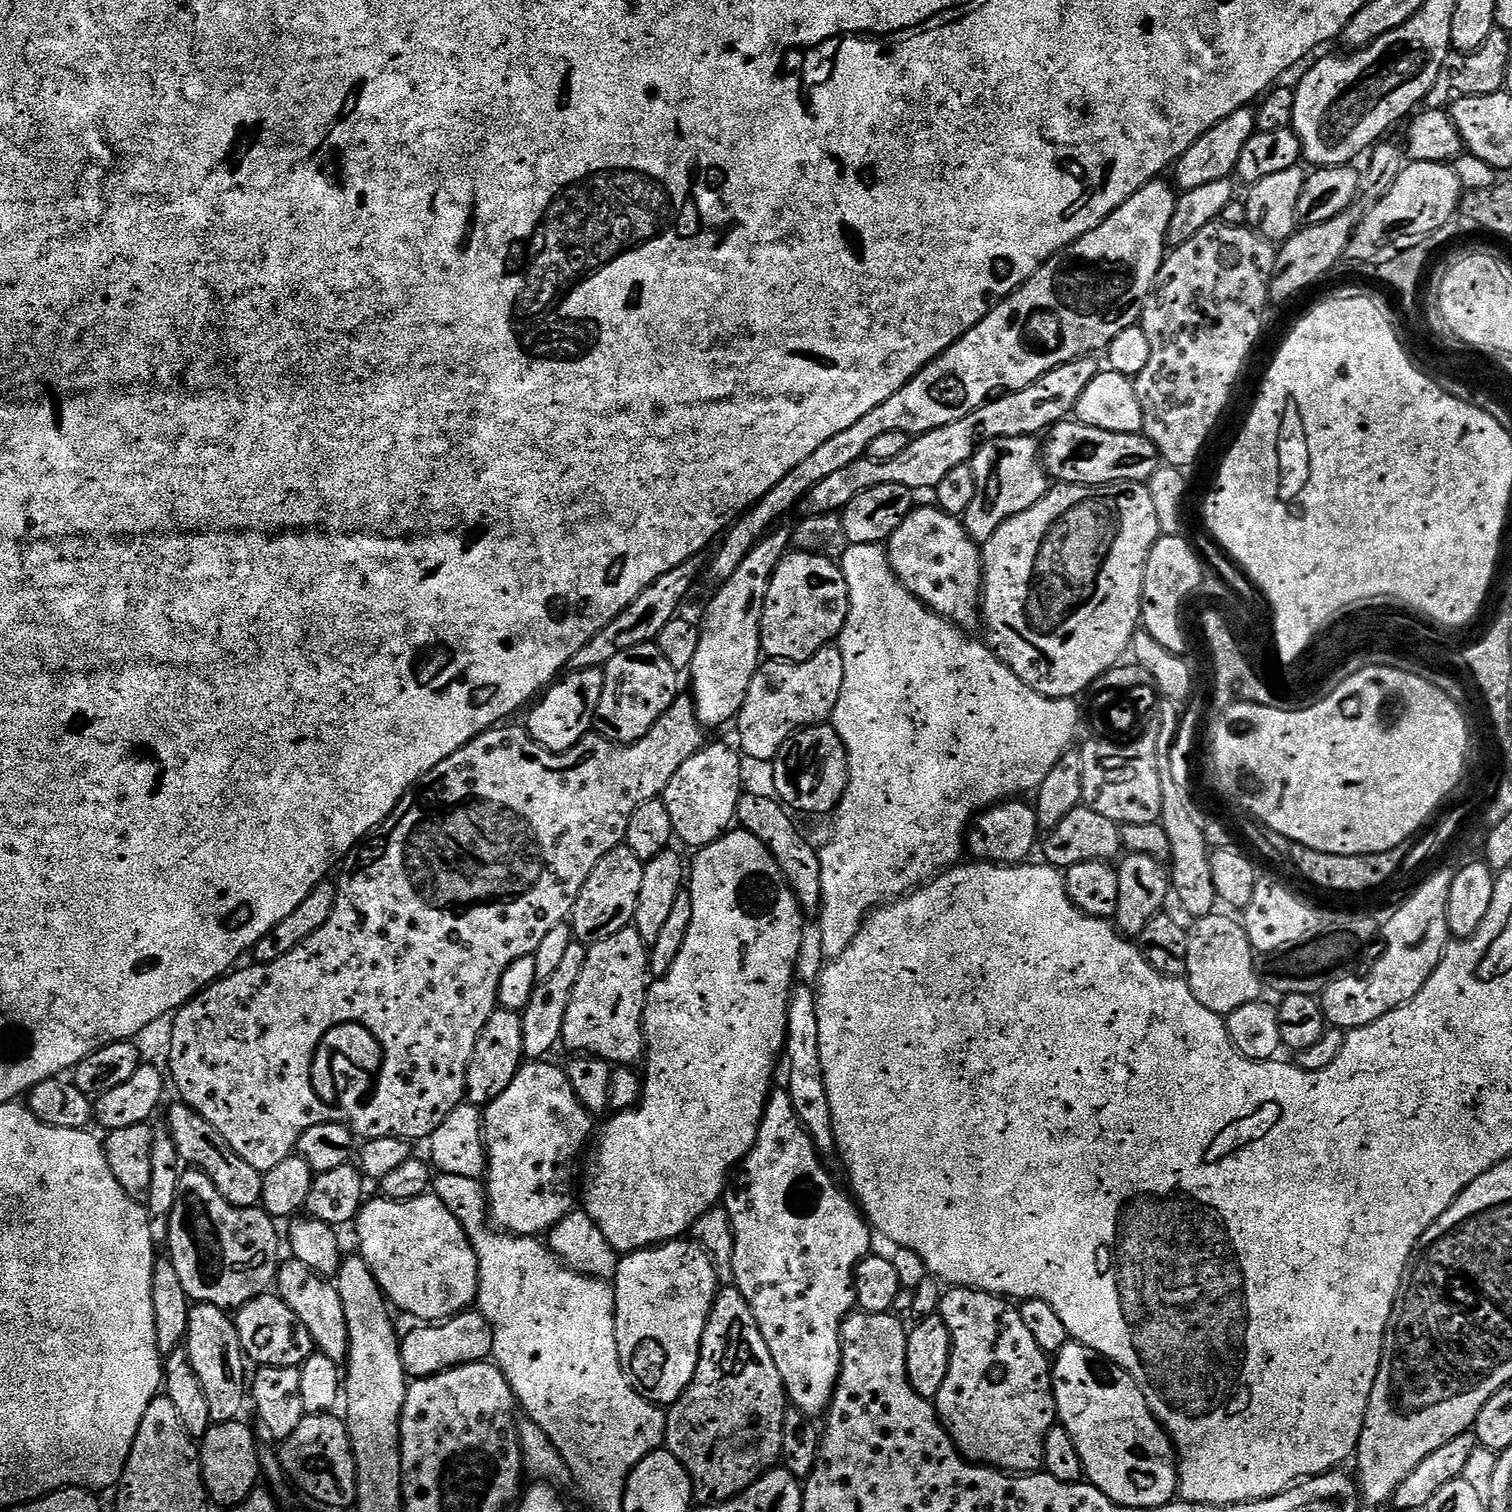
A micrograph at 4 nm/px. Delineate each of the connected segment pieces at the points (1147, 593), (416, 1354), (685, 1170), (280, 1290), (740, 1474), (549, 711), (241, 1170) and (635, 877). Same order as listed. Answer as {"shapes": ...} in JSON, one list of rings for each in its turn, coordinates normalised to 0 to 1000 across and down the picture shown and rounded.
{"shapes":[[[[768,354],[765,360],[761,364],[761,369],[758,372],[758,380],[755,385],[755,398],[754,399],[754,409],[755,415],[762,420],[766,425],[771,429],[771,430],[783,433],[786,429],[786,423],[783,421],[783,413],[780,411],[780,404],[783,402],[783,396],[793,388],[794,384],[797,383],[798,376],[791,368],[791,365],[782,357],[782,354],[777,354]]],[[[308,866],[302,870],[298,870],[293,874],[286,874],[282,877],[275,877],[273,881],[267,882],[265,888],[265,895],[266,896],[266,903],[271,911],[277,911],[286,910],[288,907],[294,907],[296,905],[301,905],[303,902],[313,902],[317,899],[322,900],[325,896],[327,890],[327,881],[324,880],[324,874],[321,874],[317,866]]],[[[482,549],[471,558],[460,564],[460,569],[456,571],[456,584],[454,589],[458,594],[456,615],[454,615],[454,623],[448,634],[443,639],[441,644],[429,653],[426,663],[426,692],[428,694],[429,704],[425,708],[425,722],[423,731],[411,735],[408,735],[405,741],[397,749],[397,755],[394,757],[394,763],[389,770],[389,778],[386,780],[386,801],[389,802],[392,808],[398,813],[401,821],[408,829],[423,828],[425,825],[433,825],[435,823],[441,823],[443,820],[449,820],[457,813],[458,808],[464,806],[470,800],[477,796],[479,786],[483,780],[483,776],[495,764],[500,757],[500,751],[503,749],[503,740],[505,738],[505,732],[512,722],[511,711],[513,710],[513,698],[519,694],[520,676],[521,675],[521,661],[525,653],[524,642],[526,640],[526,634],[529,632],[529,626],[532,624],[532,608],[529,597],[513,567],[499,552],[491,549]]],[[[190,832],[183,839],[181,854],[187,861],[189,861],[189,864],[192,864],[192,866],[194,866],[194,869],[197,869],[200,877],[205,880],[206,888],[211,894],[223,901],[229,900],[229,870],[226,866],[226,860],[224,858],[222,849],[218,848],[215,845],[205,840],[204,837],[200,837],[200,835]]],[[[486,851],[477,851],[464,882],[459,911],[452,921],[444,927],[440,934],[442,940],[439,954],[441,960],[451,967],[458,981],[458,989],[461,995],[476,995],[489,989],[516,966],[519,933],[517,909],[515,909],[515,903],[512,903],[512,898],[509,898],[507,885],[504,885],[504,880],[501,880],[501,874],[499,874],[499,869],[496,869],[493,858],[491,858]]],[[[399,441],[376,444],[375,446],[371,446],[351,466],[352,472],[349,474],[349,479],[348,478],[349,486],[352,487],[354,492],[358,492],[362,497],[377,496],[386,487],[388,487],[392,483],[394,468],[396,462],[398,462],[399,453]]],[[[116,729],[111,733],[110,745],[113,748],[115,758],[117,759],[117,763],[122,771],[126,771],[129,774],[136,776],[139,782],[156,799],[168,799],[172,796],[172,790],[173,790],[174,777],[165,769],[160,769],[155,761],[152,761],[152,755],[134,739],[126,731],[121,729]]],[[[411,560],[403,562],[393,575],[390,575],[390,581],[388,581],[388,586],[382,591],[382,594],[378,600],[377,613],[379,620],[387,626],[391,626],[409,618],[409,615],[416,613],[421,608],[421,600],[422,599],[422,591],[425,591],[425,578],[426,577],[427,569],[419,565],[415,560]]]]}

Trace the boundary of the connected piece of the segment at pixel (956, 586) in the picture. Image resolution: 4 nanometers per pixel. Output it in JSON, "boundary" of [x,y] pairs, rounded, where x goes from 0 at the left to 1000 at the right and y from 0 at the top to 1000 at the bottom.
{"boundary":[[[618,335],[604,335],[597,348],[594,348],[594,351],[591,351],[591,353],[586,358],[586,364],[590,378],[595,382],[595,387],[601,389],[602,393],[606,394],[612,401],[630,411],[636,417],[643,417],[645,413],[646,415],[649,412],[648,393],[651,385],[649,365],[646,358],[640,355],[640,351],[633,342],[626,340]]]}

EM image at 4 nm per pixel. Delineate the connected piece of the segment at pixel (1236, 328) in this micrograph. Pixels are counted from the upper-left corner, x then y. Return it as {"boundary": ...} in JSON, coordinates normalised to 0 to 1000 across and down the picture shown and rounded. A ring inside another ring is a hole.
{"boundary":[[[802,147],[795,149],[787,160],[782,160],[782,163],[774,165],[771,169],[769,176],[763,184],[763,187],[776,187],[774,189],[780,190],[780,192],[788,192],[788,194],[792,194],[795,200],[795,209],[799,213],[802,213],[802,222],[798,222],[799,226],[796,226],[796,245],[792,247],[792,259],[787,259],[787,269],[778,271],[776,276],[779,278],[763,278],[761,276],[758,279],[758,274],[755,274],[757,284],[755,288],[763,292],[763,295],[767,299],[767,304],[771,308],[786,311],[786,309],[794,302],[794,298],[799,294],[799,290],[802,288],[802,285],[804,283],[804,280],[807,278],[807,274],[812,270],[812,267],[815,265],[815,259],[817,257],[817,253],[820,251],[820,248],[823,246],[823,240],[825,238],[825,235],[831,230],[831,227],[833,225],[833,219],[836,217],[836,206],[840,204],[839,198],[839,190],[843,181],[843,173],[844,173],[845,165],[842,159],[837,159],[835,156],[831,155],[827,150],[813,149]]]}

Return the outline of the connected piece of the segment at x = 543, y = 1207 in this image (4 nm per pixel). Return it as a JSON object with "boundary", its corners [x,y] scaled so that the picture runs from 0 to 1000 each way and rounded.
{"boundary":[[[345,703],[340,716],[337,716],[337,718],[335,718],[335,721],[332,721],[332,724],[324,728],[319,735],[320,759],[323,760],[321,790],[324,807],[329,813],[339,817],[356,818],[379,801],[378,777],[381,775],[381,767],[392,749],[392,736],[380,725],[374,707],[362,703]]]}

